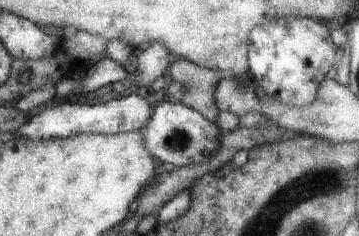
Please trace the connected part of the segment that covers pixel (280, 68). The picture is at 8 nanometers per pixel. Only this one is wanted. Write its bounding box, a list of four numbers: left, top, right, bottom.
[249,17,335,107]

